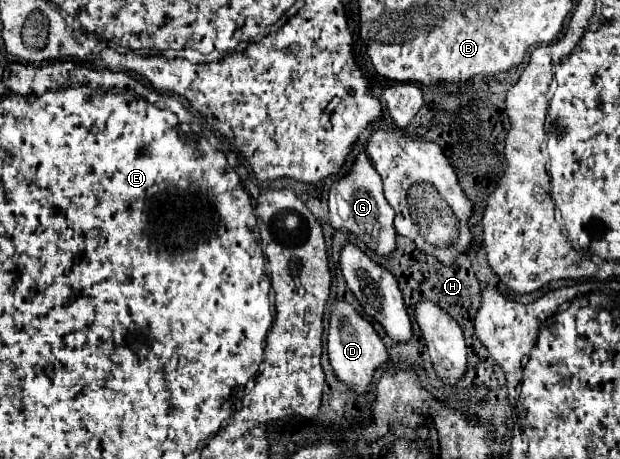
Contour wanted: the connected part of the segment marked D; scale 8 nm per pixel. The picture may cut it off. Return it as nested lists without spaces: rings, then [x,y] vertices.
[[[337,299],[331,307],[329,331],[327,331],[327,353],[329,353],[329,361],[331,361],[335,375],[341,381],[349,383],[359,393],[367,391],[375,369],[387,361],[385,345],[381,337],[377,335],[377,331],[373,329],[373,325],[365,321],[351,303],[341,301],[341,299]]]

